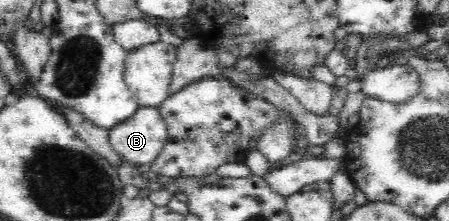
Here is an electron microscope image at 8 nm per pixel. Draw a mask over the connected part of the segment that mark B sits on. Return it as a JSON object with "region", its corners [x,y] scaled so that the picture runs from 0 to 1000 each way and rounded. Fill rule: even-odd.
{"region":[[[316,484],[272,557],[241,588],[243,652],[269,719],[298,751],[334,747],[370,652],[374,588],[350,484]]]}

